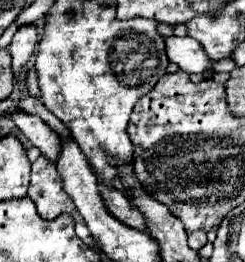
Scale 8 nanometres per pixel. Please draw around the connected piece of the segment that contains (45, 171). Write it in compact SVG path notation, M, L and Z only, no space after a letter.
M40 154L32 162L28 196L36 204L38 214L42 218L52 220L58 214L68 212L76 220L76 230L78 230L80 240L94 246L94 242L90 240L90 232L86 228L86 222L82 220L82 216L74 208L74 204L70 204L70 198L66 196L66 192L62 192L62 184L58 184L58 172L54 172L54 164L44 154Z

